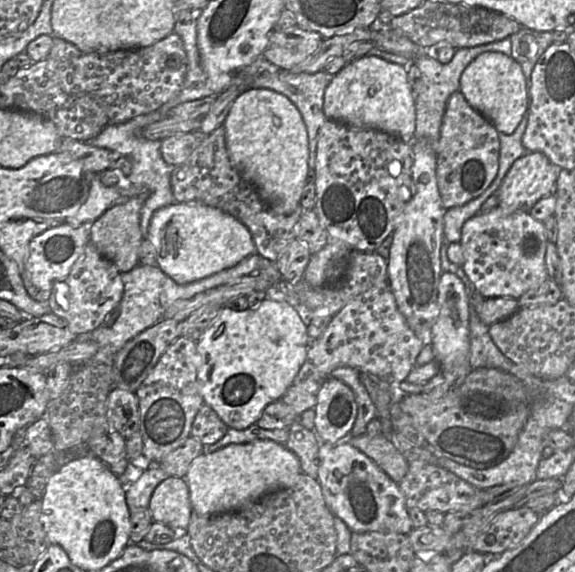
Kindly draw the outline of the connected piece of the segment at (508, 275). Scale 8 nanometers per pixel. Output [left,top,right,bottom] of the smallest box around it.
[459,206,549,299]

